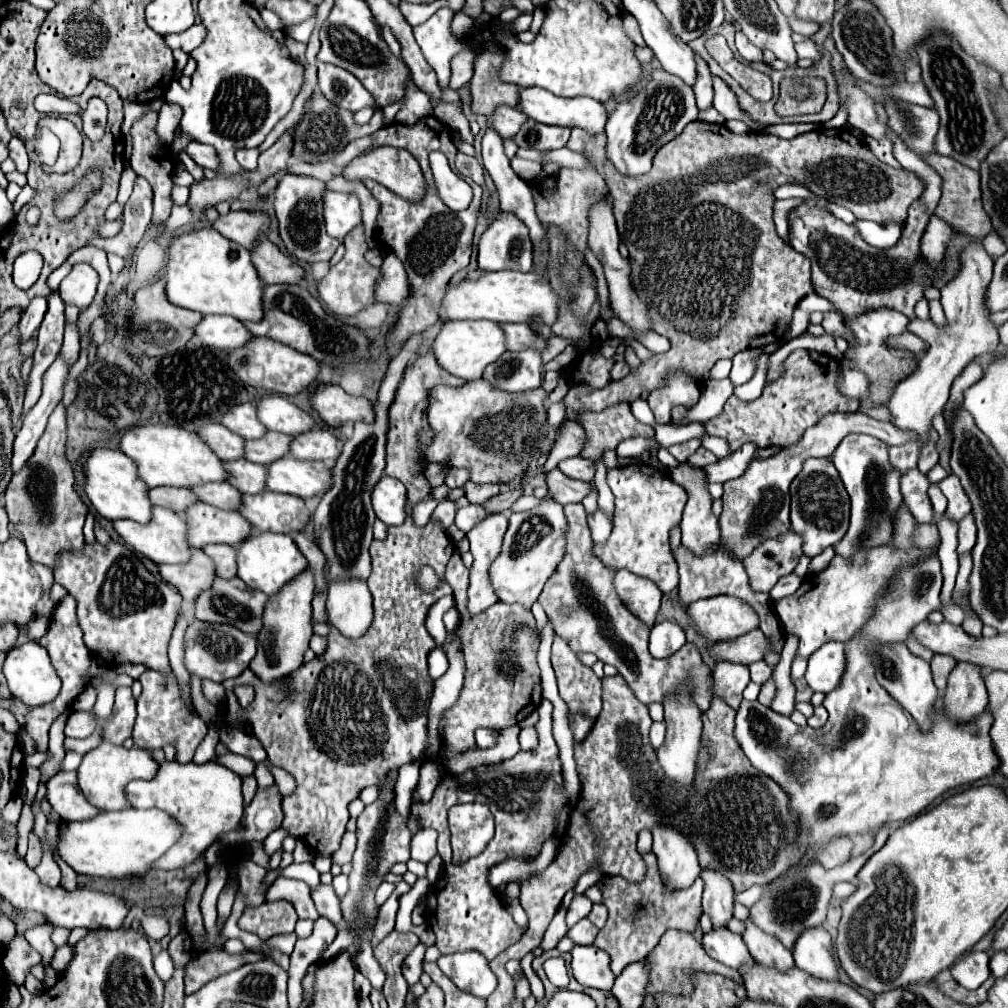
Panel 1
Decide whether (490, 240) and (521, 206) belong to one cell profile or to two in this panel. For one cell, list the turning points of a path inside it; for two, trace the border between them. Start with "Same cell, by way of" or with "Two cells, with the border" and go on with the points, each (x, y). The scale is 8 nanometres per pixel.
Two cells, with the border (500, 210), (512, 213), (512, 216), (517, 216), (523, 221), (528, 227), (528, 232), (530, 232), (530, 238), (534, 246)

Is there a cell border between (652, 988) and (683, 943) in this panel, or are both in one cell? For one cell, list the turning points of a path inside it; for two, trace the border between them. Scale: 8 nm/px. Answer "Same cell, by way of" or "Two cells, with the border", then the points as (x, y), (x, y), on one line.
Same cell, by way of (668, 968)

